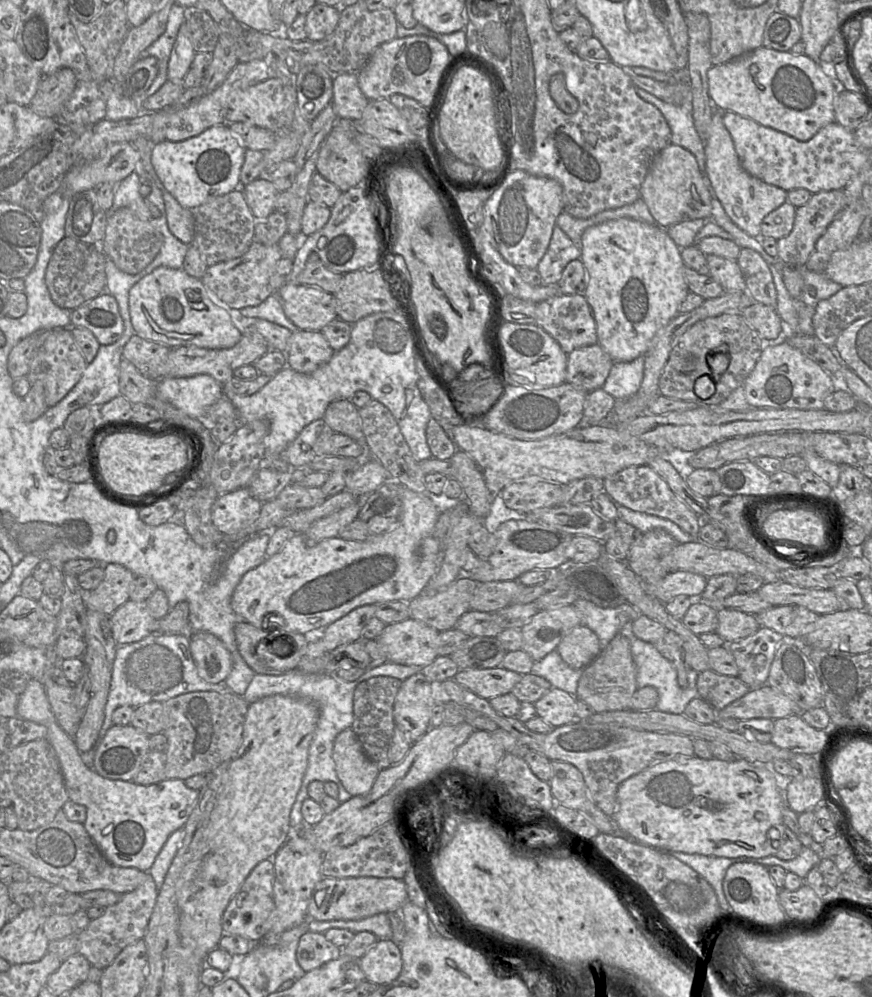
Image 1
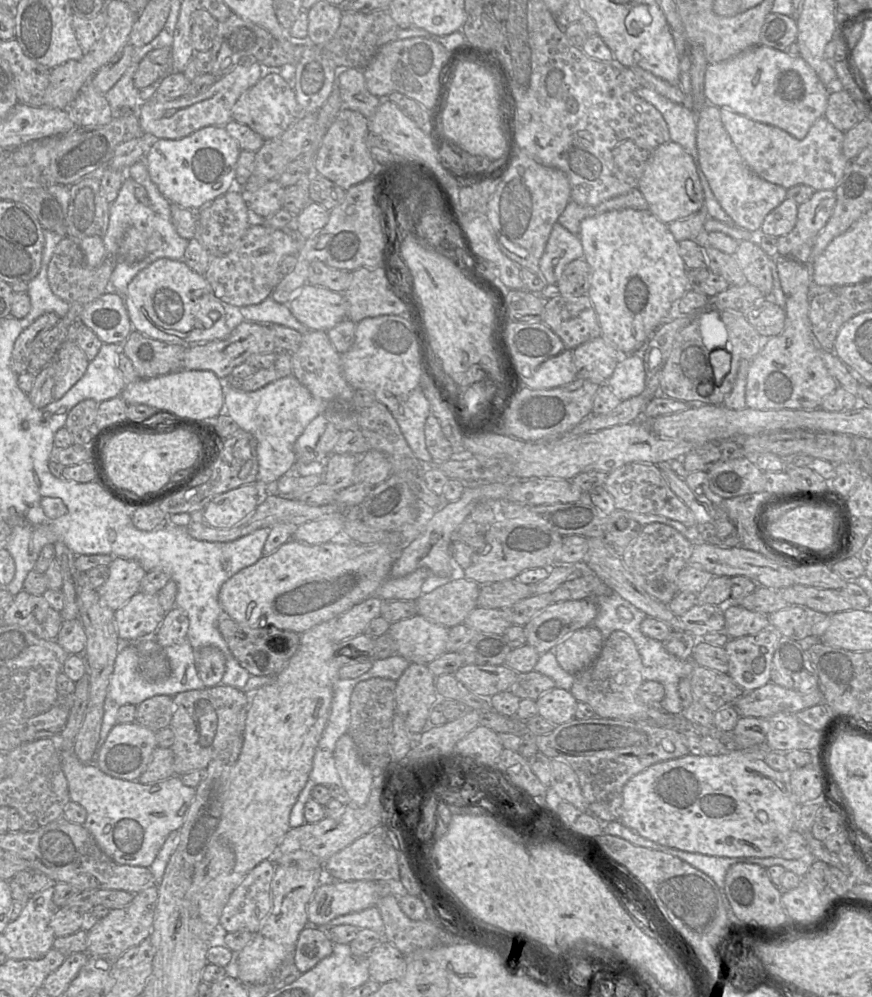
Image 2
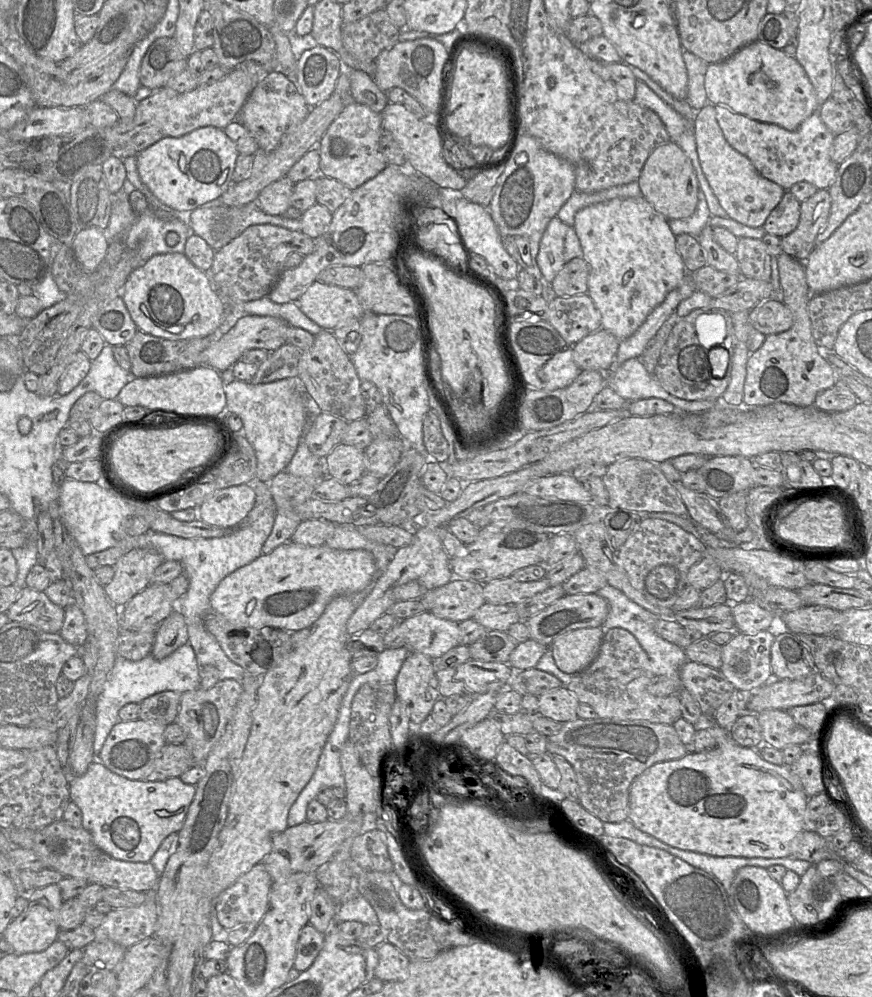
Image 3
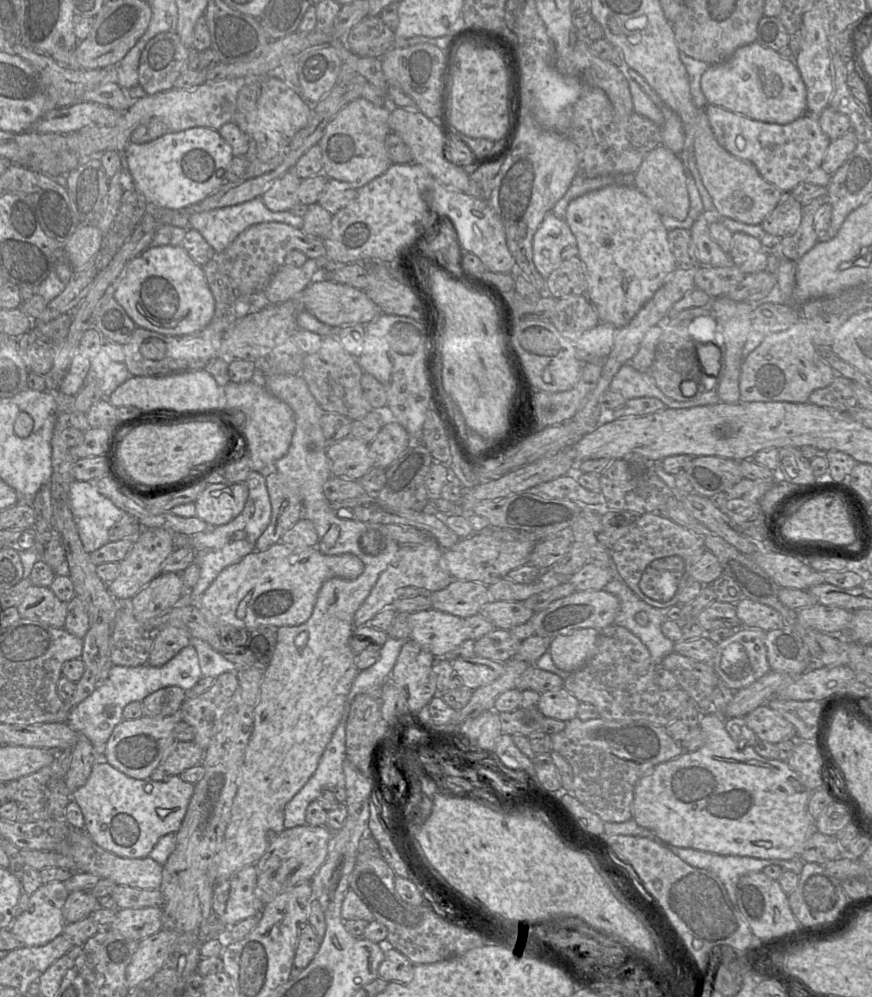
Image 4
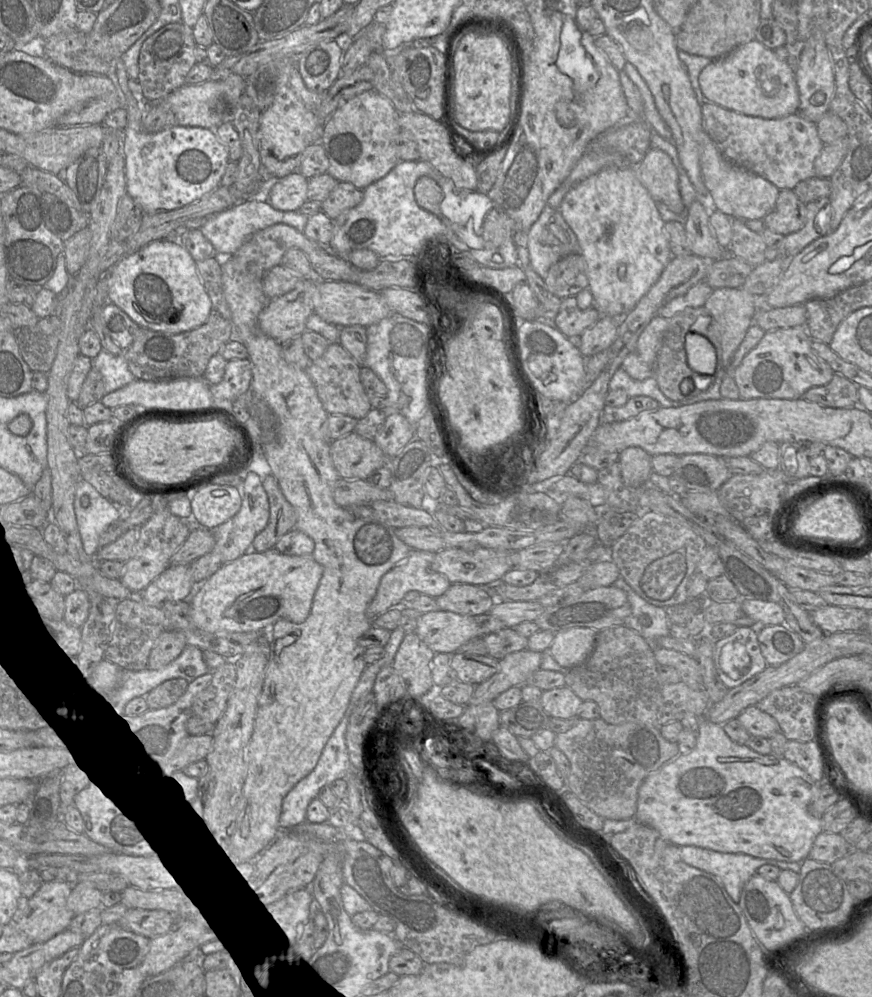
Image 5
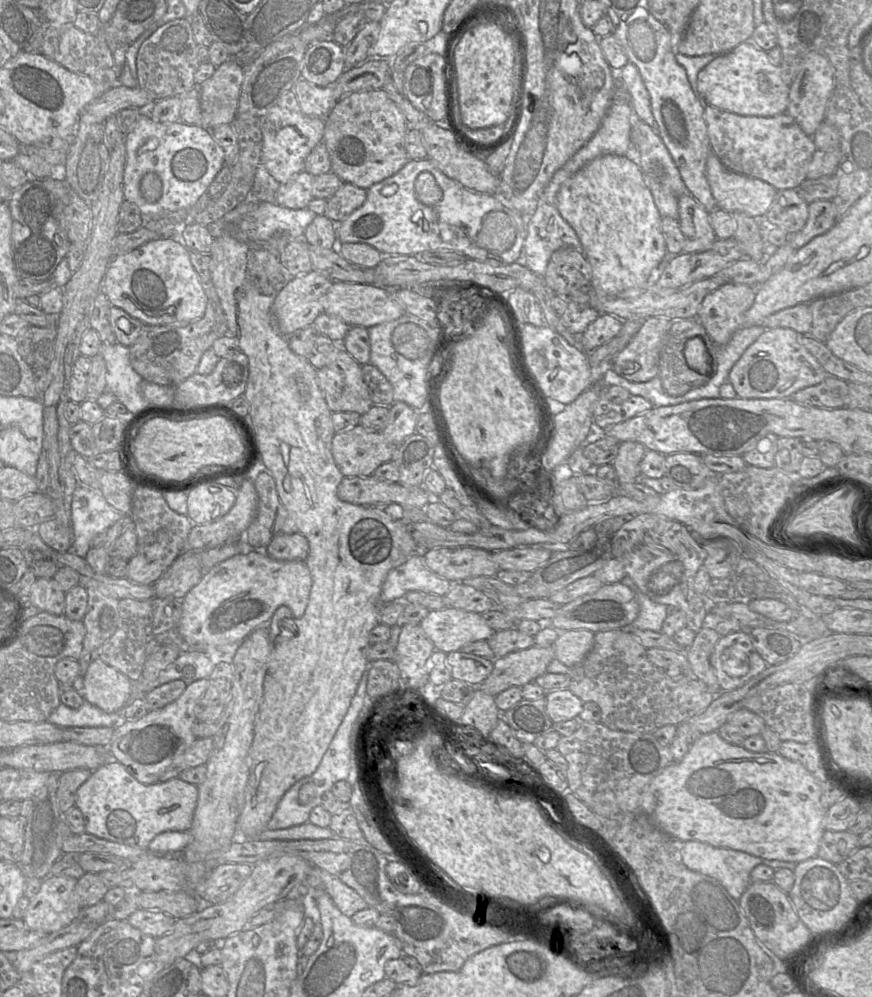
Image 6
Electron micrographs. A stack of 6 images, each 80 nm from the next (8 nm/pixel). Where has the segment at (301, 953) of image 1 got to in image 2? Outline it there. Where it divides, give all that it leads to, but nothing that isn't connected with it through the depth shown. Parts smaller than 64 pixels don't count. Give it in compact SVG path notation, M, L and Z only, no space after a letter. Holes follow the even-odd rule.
M308 924L299 934L294 949L294 963L301 973L313 968L333 951L333 942L327 932Z

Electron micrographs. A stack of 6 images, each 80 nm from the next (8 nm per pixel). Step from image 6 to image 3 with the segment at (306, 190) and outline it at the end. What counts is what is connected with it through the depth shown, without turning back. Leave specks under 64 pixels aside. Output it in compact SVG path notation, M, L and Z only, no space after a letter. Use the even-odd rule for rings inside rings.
M284 176L264 188L255 200L267 214L282 215L290 206L295 183Z

